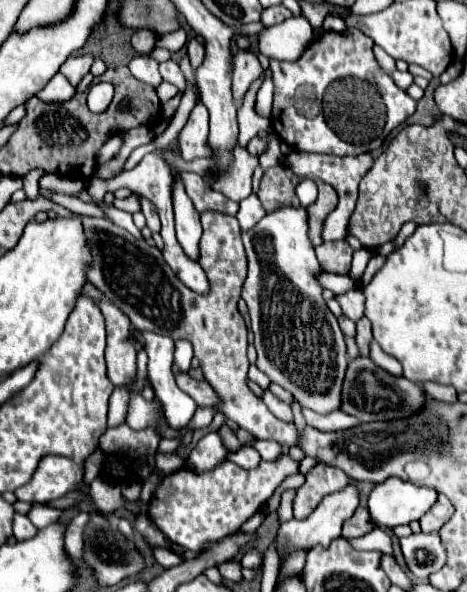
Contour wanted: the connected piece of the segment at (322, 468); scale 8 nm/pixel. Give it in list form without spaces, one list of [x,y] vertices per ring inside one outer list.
[[[318,463],[316,467],[312,467],[306,473],[306,483],[296,493],[294,517],[296,519],[308,517],[326,495],[342,491],[348,483],[350,481],[348,481],[344,471],[340,471],[340,469],[332,467],[332,465]]]

